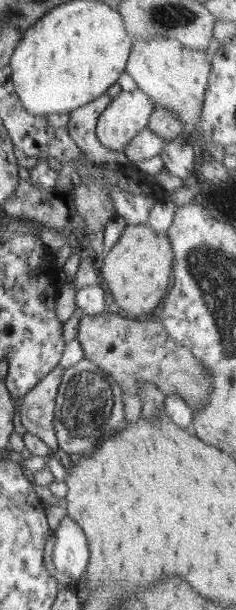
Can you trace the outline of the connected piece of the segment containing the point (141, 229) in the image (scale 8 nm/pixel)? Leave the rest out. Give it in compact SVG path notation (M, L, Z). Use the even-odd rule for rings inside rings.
M126 225L117 244L108 250L98 262L100 280L107 282L107 290L115 299L120 310L141 316L149 315L157 304L163 300L169 282L172 282L174 254L170 238L165 234L157 234L151 226Z

